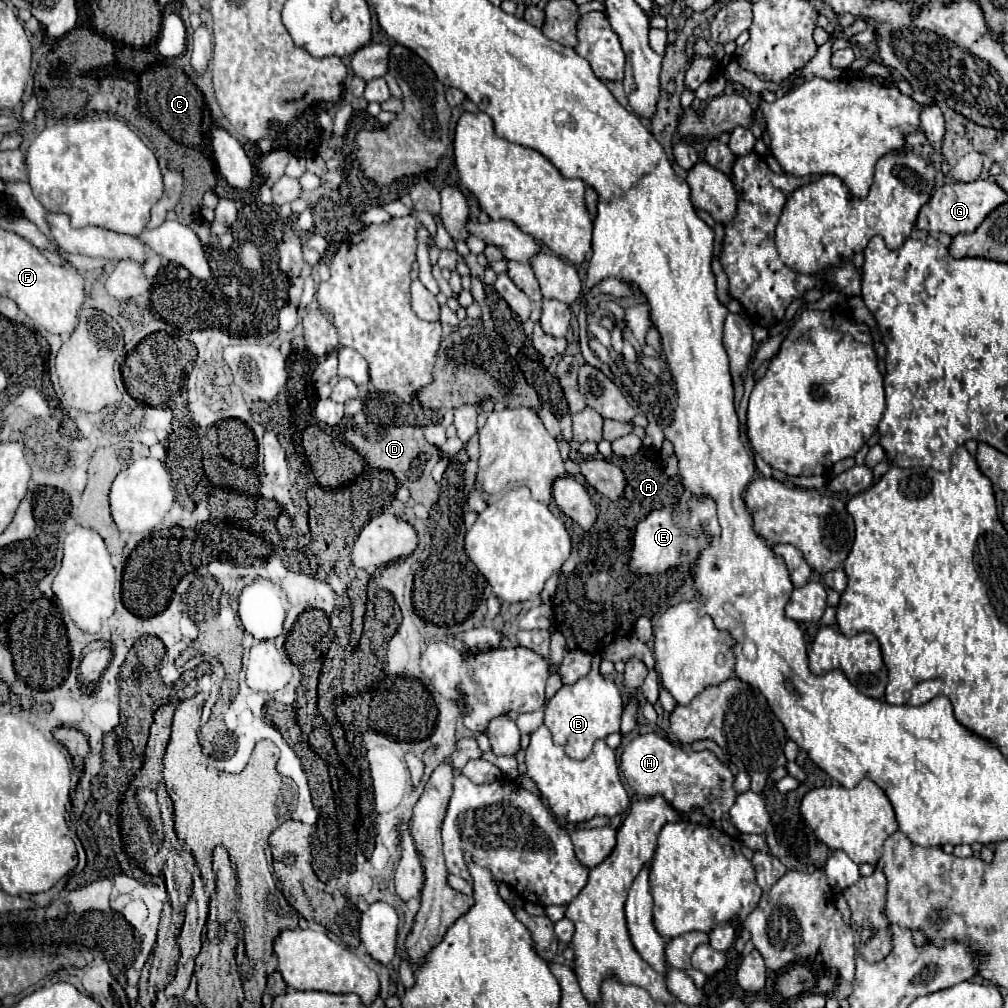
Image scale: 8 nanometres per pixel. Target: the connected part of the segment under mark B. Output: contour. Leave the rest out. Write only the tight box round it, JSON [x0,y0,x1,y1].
[545,666,623,760]

